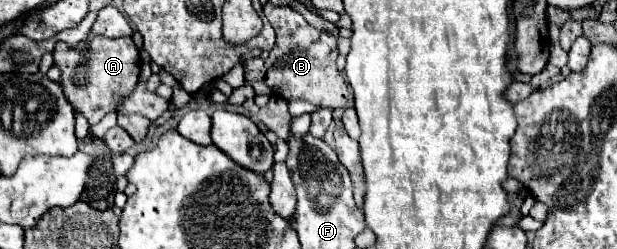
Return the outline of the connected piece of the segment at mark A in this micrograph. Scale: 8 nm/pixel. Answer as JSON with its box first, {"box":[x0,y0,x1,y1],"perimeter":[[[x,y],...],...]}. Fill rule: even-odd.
{"box":[53,36,140,126],"perimeter":[[[96,36],[90,42],[88,56],[74,50],[63,42],[58,42],[53,52],[54,64],[61,71],[59,83],[64,87],[64,94],[74,106],[76,112],[84,114],[88,122],[94,126],[100,122],[100,118],[112,110],[116,110],[116,102],[112,106],[112,98],[118,94],[130,94],[136,86],[138,74],[140,74],[140,54],[134,46],[132,38],[104,38]],[[72,80],[72,82],[70,82]],[[74,88],[74,90],[70,90]]]}

